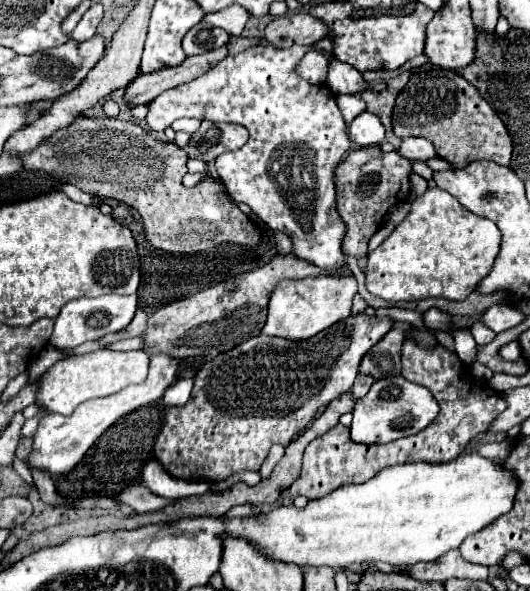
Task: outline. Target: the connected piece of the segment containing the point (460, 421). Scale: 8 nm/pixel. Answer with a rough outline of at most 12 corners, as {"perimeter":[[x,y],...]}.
{"perimeter":[[407,335],[401,375],[441,411],[417,435],[361,445],[313,439],[283,497],[319,499],[381,469],[447,463],[505,401],[455,351]]}

